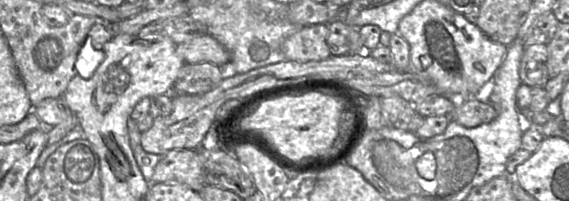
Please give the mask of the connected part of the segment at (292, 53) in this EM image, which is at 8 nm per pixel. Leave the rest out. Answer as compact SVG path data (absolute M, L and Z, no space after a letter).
M328 24L302 27L283 43L286 60L308 62L321 61L331 56L327 36Z

